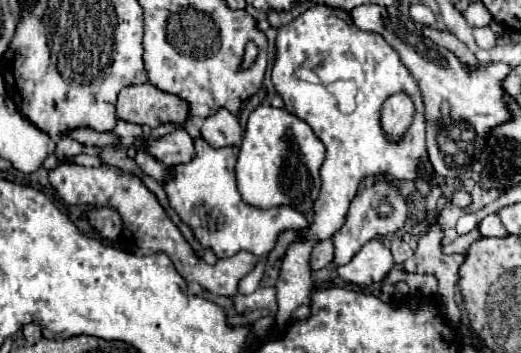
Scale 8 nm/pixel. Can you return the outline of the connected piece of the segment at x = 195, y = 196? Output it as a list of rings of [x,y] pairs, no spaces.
[[[195,139],[195,159],[189,161],[187,165],[177,165],[171,181],[165,183],[165,191],[169,195],[171,207],[179,213],[179,217],[189,223],[191,215],[195,209],[203,203],[207,207],[213,207],[221,213],[223,221],[217,221],[215,227],[201,225],[201,229],[193,229],[195,237],[201,241],[203,247],[211,247],[217,257],[231,257],[239,251],[249,251],[253,253],[259,263],[239,281],[239,293],[249,295],[259,287],[259,281],[265,271],[267,263],[267,253],[275,247],[275,241],[279,239],[279,233],[287,229],[307,229],[307,219],[297,213],[295,209],[281,205],[275,209],[257,209],[253,205],[247,205],[241,201],[241,195],[235,187],[235,163],[237,163],[237,147],[221,147],[213,149],[205,139]]]

